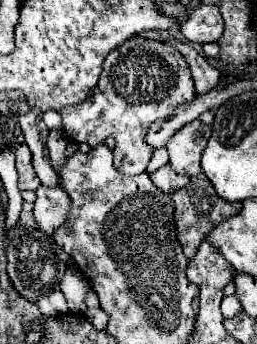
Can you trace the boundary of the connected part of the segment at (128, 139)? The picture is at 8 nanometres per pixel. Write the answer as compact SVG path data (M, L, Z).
M134 35L104 59L102 77L92 99L78 107L62 107L60 115L66 137L76 143L96 147L112 135L120 147L116 167L126 175L138 175L146 171L146 165L154 153L154 147L146 143L150 125L158 119L170 117L182 103L192 99L194 79L184 55L164 41Z

